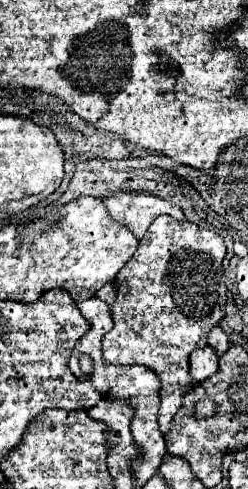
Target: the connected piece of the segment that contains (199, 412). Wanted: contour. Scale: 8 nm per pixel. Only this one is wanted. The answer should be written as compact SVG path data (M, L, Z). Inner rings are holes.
M208 396L206 400L200 400L198 404L194 404L194 418L210 418L214 416L214 412L216 412L216 406Z

